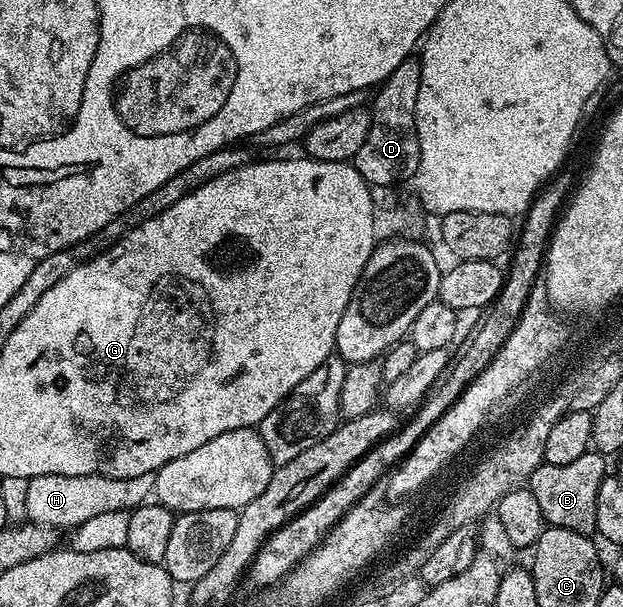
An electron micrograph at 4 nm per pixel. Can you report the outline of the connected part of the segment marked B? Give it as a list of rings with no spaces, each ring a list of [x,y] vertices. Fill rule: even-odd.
[[[589,452],[578,456],[571,464],[550,464],[544,462],[528,477],[527,489],[534,492],[534,500],[538,500],[538,508],[542,508],[542,516],[549,526],[570,528],[579,534],[591,535],[596,529],[594,504],[598,496],[598,488],[606,476],[604,470],[605,455]]]

